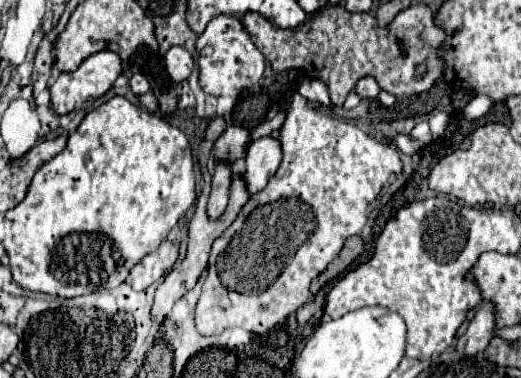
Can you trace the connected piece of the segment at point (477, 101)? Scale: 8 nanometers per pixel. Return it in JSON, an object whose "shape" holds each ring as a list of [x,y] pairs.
{"shape":[[[479,95],[479,97],[471,99],[471,101],[461,109],[461,113],[459,113],[459,115],[461,115],[463,119],[473,121],[473,119],[483,117],[483,115],[489,111],[489,107],[491,107],[491,99],[489,99],[489,97],[485,97],[485,95]]]}

